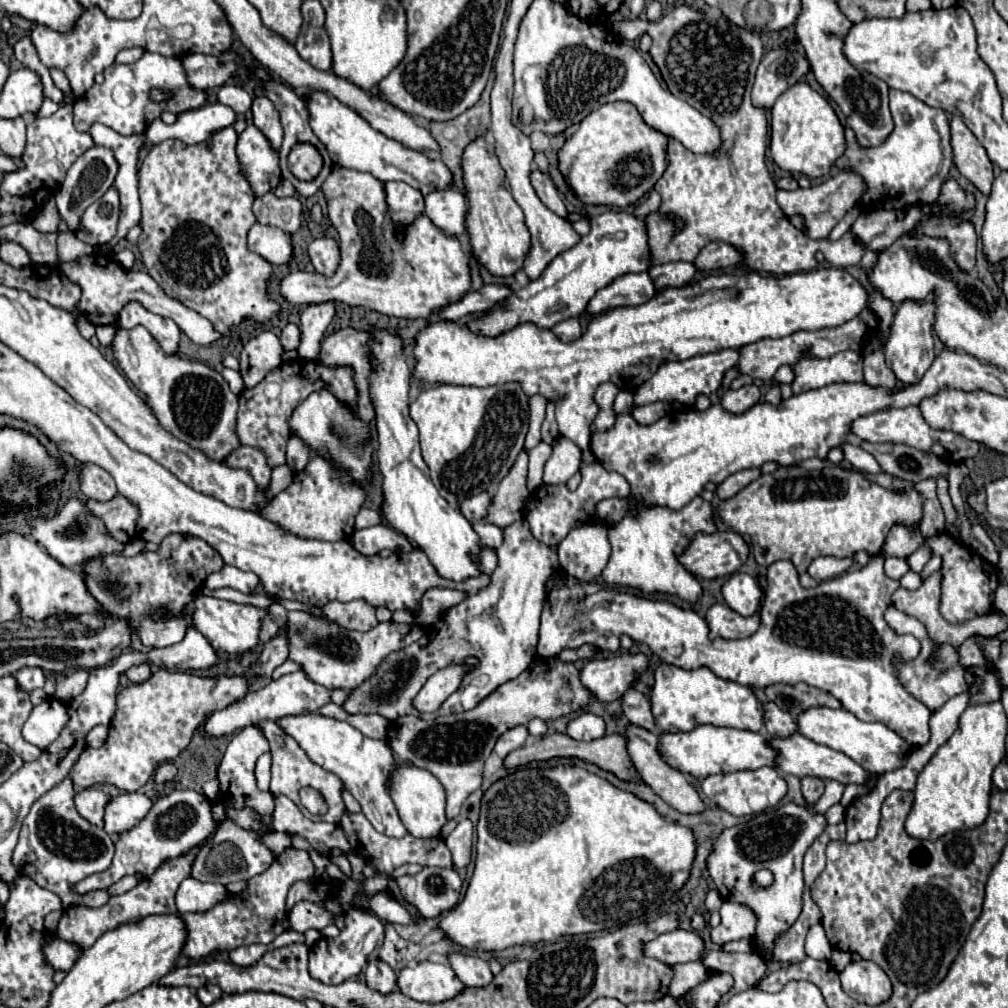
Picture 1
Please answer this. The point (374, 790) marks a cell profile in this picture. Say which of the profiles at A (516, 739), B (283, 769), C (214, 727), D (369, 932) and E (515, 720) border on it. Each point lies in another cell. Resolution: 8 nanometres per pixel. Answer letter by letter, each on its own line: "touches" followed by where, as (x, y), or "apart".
A: apart
B: touches (309, 757)
C: touches (297, 714)
D: apart
E: touches (389, 745)

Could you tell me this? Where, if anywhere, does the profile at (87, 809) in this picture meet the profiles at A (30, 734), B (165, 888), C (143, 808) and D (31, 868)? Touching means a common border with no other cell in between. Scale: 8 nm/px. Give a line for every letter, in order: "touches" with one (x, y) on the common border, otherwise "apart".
A: apart
B: apart
C: touches (105, 811)
D: touches (82, 815)

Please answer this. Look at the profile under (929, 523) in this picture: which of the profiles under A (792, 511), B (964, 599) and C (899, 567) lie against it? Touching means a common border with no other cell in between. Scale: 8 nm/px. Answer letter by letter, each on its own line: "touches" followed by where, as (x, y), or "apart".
A: touches (923, 504)
B: touches (935, 534)
C: apart

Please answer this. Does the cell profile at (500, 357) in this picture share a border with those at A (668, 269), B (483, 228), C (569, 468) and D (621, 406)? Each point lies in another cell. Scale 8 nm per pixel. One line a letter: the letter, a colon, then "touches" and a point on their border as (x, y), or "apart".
A: touches (672, 286)
B: apart
C: touches (573, 441)
D: touches (626, 389)

